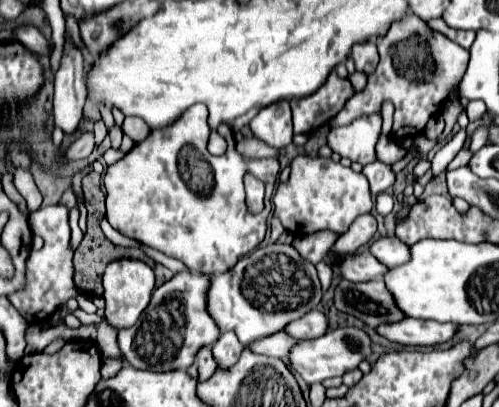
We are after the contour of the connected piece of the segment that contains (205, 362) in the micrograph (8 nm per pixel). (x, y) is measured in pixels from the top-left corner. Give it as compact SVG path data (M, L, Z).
M203 347L203 349L197 353L197 367L199 367L199 381L207 381L207 379L215 373L217 363L215 363L209 347Z

